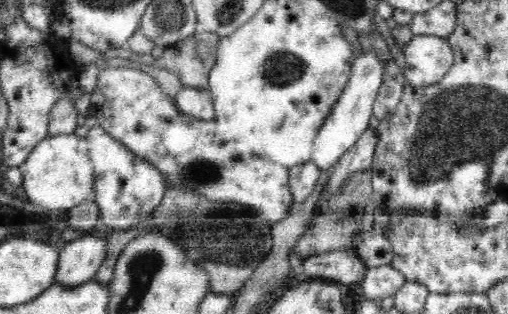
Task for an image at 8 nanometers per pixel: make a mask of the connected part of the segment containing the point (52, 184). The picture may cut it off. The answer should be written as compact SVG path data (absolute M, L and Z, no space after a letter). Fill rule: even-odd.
M74 133L46 136L32 148L29 156L19 165L24 179L20 195L30 203L47 207L59 213L73 209L94 193L94 166L89 158L87 139Z

